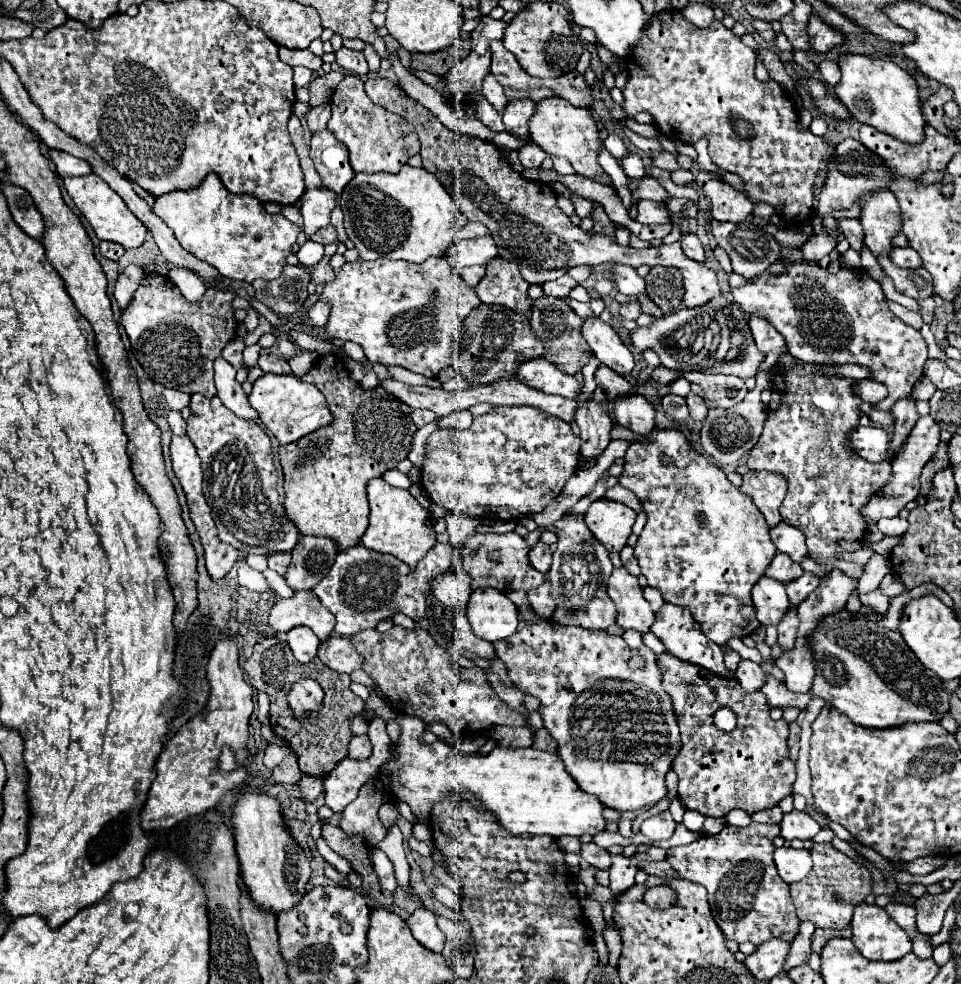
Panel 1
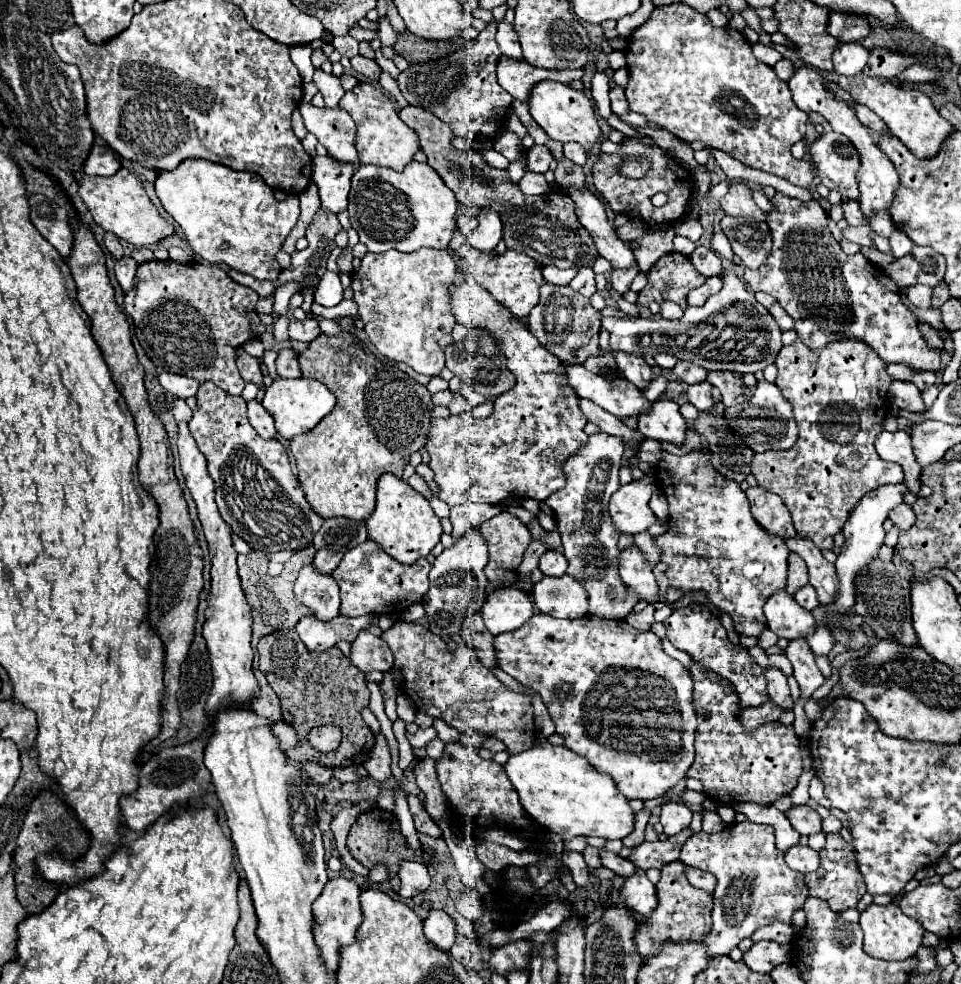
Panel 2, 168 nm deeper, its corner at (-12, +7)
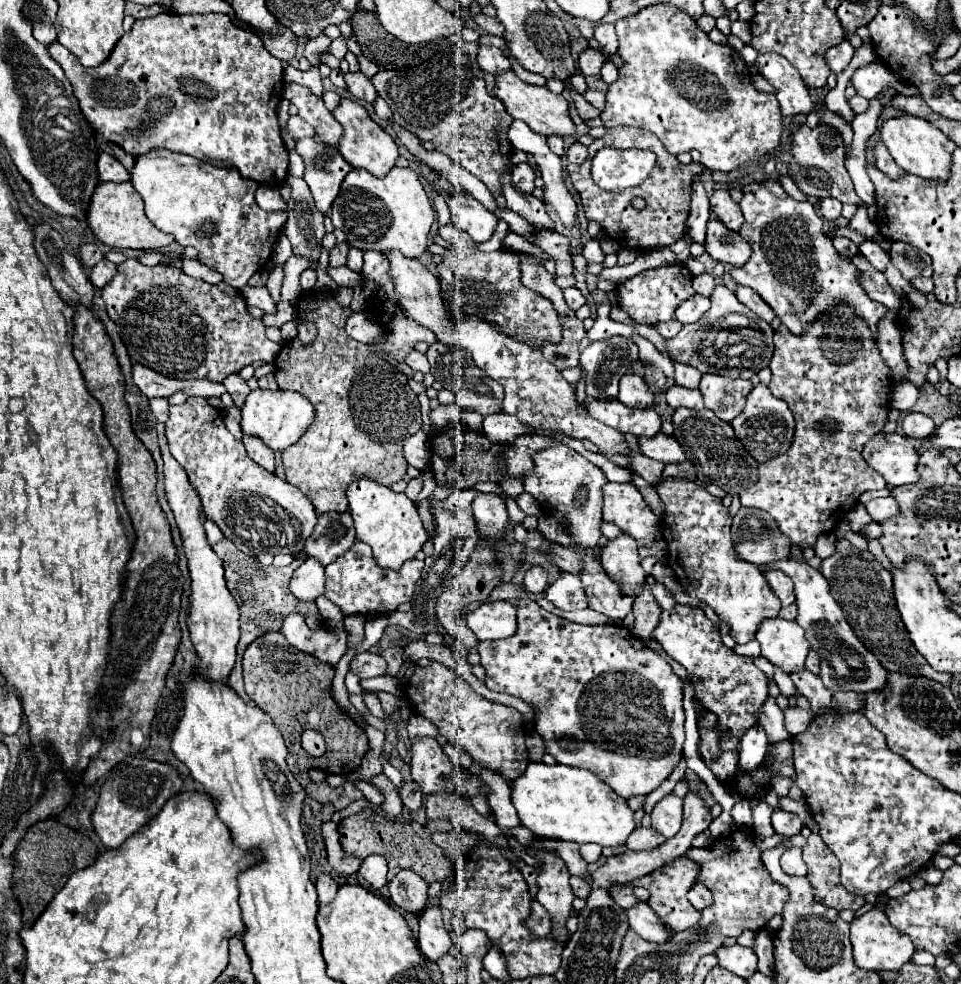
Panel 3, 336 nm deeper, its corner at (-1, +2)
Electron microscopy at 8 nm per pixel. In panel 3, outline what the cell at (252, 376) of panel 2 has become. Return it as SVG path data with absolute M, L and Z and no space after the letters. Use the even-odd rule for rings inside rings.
M231 374L225 382L225 388L227 388L227 392L231 394L231 398L233 398L233 404L237 406L237 408L241 408L243 404L245 404L245 398L247 398L247 394L251 392L249 390L249 386L247 386L247 382L239 376L239 374Z

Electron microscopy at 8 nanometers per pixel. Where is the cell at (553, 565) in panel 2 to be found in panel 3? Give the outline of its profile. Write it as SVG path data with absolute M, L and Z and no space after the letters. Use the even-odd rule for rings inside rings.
M533 566L525 572L523 578L523 586L529 594L543 594L543 590L547 588L547 572L541 566Z

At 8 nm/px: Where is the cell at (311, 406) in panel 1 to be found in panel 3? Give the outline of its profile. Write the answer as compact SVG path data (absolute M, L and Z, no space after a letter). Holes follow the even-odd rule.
M257 388L247 396L245 406L241 410L241 430L243 430L243 434L255 436L261 442L265 442L273 452L277 452L277 450L281 452L305 434L305 430L309 428L313 418L315 418L315 408L301 394L289 392L289 390L271 392L271 390Z

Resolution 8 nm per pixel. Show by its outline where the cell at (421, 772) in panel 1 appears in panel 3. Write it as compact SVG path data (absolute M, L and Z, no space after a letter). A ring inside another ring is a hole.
M543 762L529 764L525 774L511 784L511 800L521 824L539 838L623 846L635 830L633 810L627 806L627 800L619 798L607 784L583 768L563 764L547 766Z

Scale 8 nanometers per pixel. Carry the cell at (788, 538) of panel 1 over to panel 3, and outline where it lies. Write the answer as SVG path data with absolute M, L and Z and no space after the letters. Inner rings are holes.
M793 558L759 566L762 573L767 569L783 570L795 582L795 594L797 594L795 604L799 606L797 624L805 630L805 638L809 640L811 648L821 658L821 674L819 676L821 676L823 684L833 694L841 692L841 690L853 690L853 692L881 690L887 684L889 672L881 666L881 662L869 650L865 650L863 642L855 636L855 632L847 624L839 604L833 600L833 596L829 592L829 584L823 578L823 574L819 570L811 568L807 562L797 562Z

